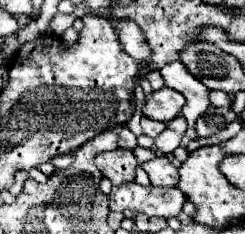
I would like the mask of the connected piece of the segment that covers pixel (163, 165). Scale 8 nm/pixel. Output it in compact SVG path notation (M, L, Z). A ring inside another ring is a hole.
M158 156L150 162L144 162L142 168L148 174L152 186L176 186L178 184L178 170L166 156Z

